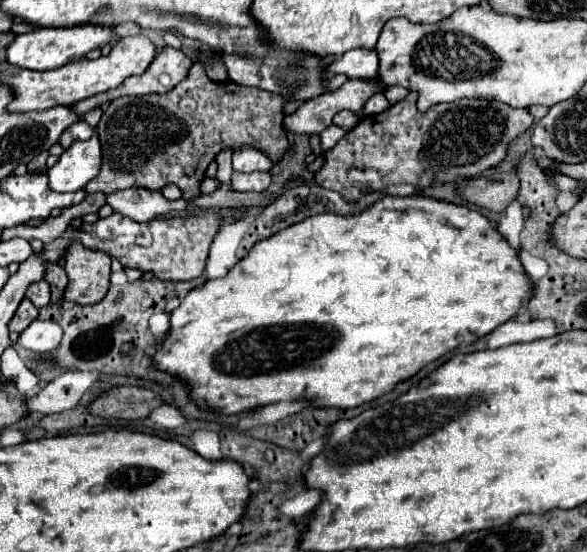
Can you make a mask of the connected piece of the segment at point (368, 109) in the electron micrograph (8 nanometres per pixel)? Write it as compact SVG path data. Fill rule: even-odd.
M379 90L379 92L375 92L365 104L363 104L363 114L365 116L373 116L373 114L379 114L381 110L387 110L391 104L387 102L387 98L385 98L385 94Z

